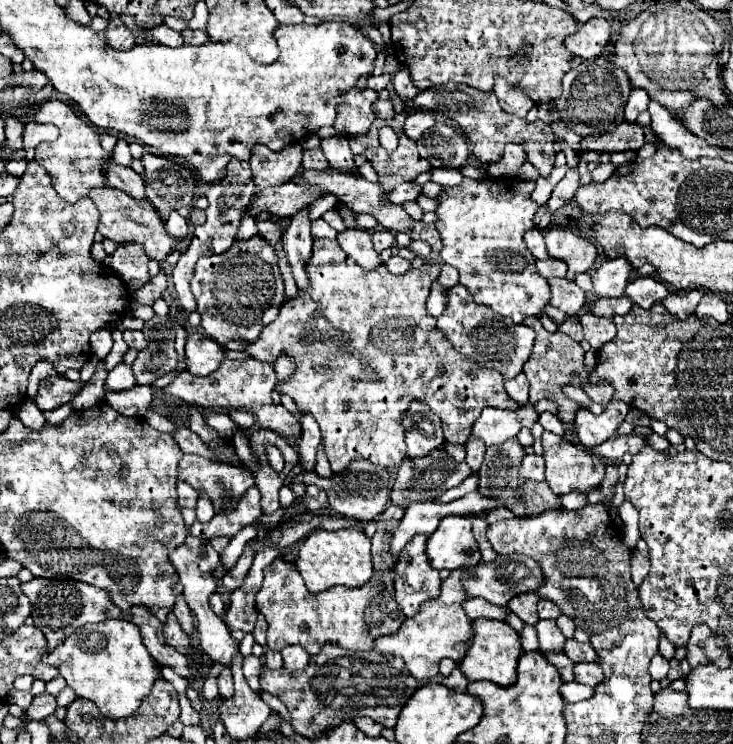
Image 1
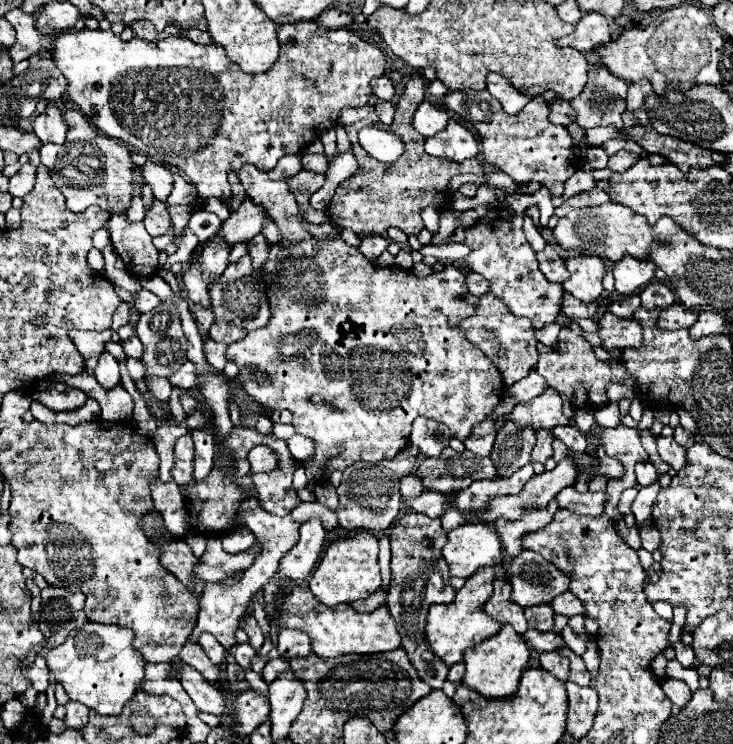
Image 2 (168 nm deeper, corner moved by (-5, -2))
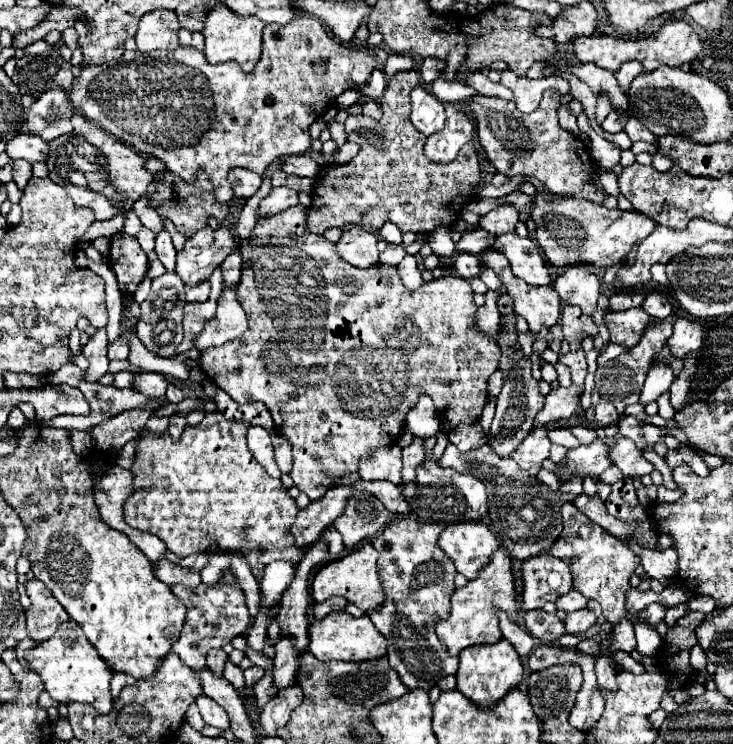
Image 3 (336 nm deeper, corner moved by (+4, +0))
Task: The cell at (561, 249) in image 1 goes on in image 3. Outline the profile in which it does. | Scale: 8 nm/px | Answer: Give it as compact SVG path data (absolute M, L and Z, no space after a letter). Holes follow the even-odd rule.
M569 264L563 268L563 274L555 278L553 288L565 304L575 304L585 314L593 314L601 294L601 280L591 272L589 264Z

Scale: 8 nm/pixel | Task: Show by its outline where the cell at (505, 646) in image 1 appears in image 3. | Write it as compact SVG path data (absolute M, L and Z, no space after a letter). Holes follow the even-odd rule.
M501 638L495 644L481 644L481 646L469 646L461 650L459 654L459 670L457 670L457 690L473 700L475 704L489 708L497 700L501 700L511 688L519 684L523 676L523 664L519 654L515 652L513 644L505 638Z

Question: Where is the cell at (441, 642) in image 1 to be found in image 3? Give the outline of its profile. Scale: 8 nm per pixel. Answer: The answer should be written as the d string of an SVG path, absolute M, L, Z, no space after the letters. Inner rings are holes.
M497 550L491 560L479 570L479 576L471 580L467 586L457 588L453 592L453 608L447 618L437 618L435 632L439 640L447 646L449 656L457 656L463 648L475 644L495 644L501 638L499 622L495 620L495 610L505 610L513 620L519 610L515 600L515 578L511 572L511 558L507 552Z

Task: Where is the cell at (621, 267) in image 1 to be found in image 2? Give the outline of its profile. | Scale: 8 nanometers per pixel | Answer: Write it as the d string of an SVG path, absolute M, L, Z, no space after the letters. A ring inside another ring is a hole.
M624 256L620 262L614 264L612 272L616 278L616 290L624 296L632 296L636 290L644 288L648 282L656 278L656 264Z

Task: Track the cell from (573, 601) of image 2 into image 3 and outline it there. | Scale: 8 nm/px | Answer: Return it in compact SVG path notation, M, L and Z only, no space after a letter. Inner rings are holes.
M569 590L565 596L561 596L557 602L555 602L557 610L565 612L565 614L571 614L571 612L577 612L581 608L587 606L587 598L575 590Z

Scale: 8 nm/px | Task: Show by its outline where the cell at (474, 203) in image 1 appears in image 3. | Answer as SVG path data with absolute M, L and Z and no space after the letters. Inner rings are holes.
M501 252L489 254L487 260L487 266L501 278L507 294L513 298L515 314L527 320L533 334L539 334L543 328L551 328L559 322L561 300L551 286L531 286L519 280Z

